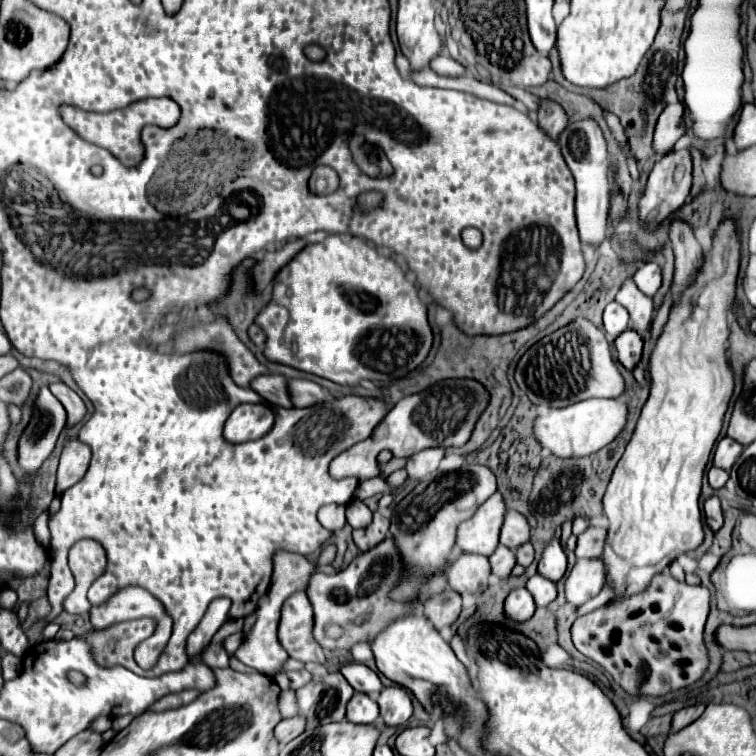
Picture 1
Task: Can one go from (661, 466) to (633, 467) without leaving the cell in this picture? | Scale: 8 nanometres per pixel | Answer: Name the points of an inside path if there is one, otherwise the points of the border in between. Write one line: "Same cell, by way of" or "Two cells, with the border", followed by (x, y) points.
Same cell, by way of (647, 460)

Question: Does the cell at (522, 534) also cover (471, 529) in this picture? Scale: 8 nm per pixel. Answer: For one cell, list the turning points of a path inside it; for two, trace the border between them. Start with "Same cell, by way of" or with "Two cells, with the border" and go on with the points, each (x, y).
Two cells, with the border (499, 544), (501, 527), (504, 525), (507, 510)

